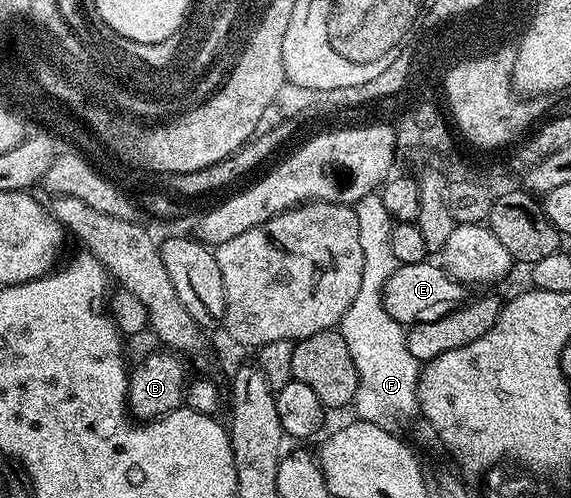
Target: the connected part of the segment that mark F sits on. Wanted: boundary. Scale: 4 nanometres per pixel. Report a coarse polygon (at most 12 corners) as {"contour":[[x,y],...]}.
{"contour":[[379,192],[354,204],[362,288],[338,327],[360,377],[355,417],[417,413],[422,364],[384,307],[398,263]]}

